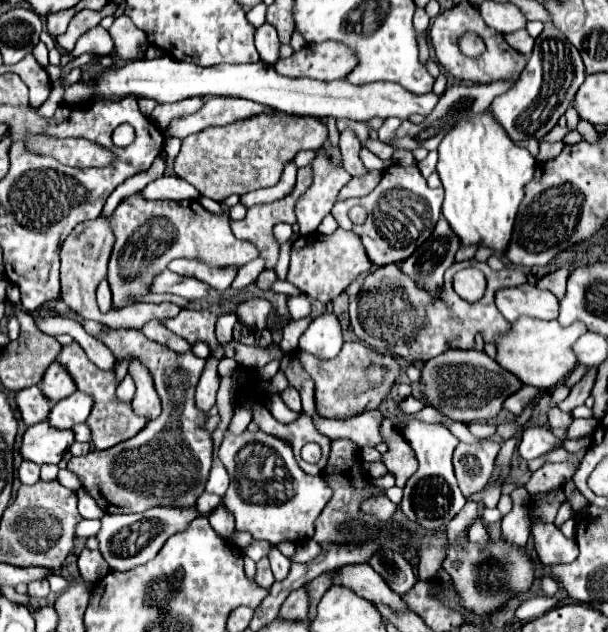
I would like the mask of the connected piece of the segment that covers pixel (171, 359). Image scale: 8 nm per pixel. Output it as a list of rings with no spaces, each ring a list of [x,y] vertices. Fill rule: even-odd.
[[[108,328],[94,338],[106,344],[116,358],[136,358],[150,370],[154,388],[162,400],[162,414],[128,442],[70,458],[66,468],[80,478],[82,488],[88,490],[106,514],[134,514],[154,506],[192,508],[204,492],[202,480],[206,484],[212,466],[212,432],[204,430],[206,414],[198,412],[194,404],[194,388],[204,372],[206,360],[194,356],[194,352],[178,354],[148,340],[142,330],[132,328]]]

